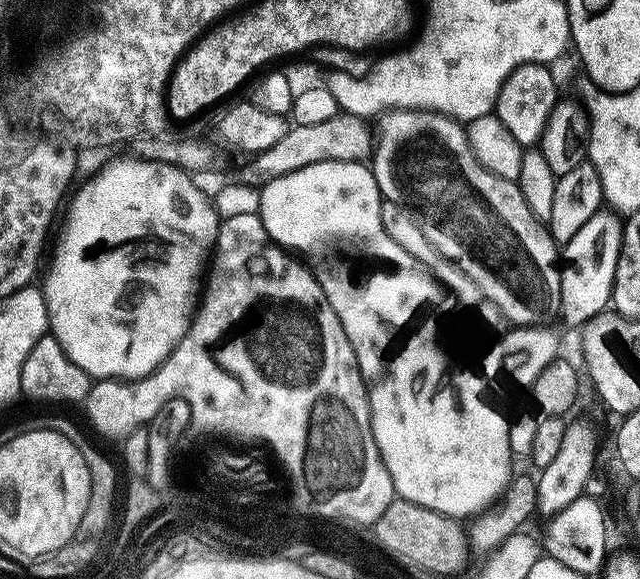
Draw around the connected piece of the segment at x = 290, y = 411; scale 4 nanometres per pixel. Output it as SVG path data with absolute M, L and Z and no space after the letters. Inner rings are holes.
M243 213L243 217L231 217L221 219L217 228L217 241L211 252L211 266L207 271L207 282L203 287L203 294L199 299L199 306L190 322L185 336L177 342L177 347L153 370L150 375L143 375L140 379L122 381L120 379L102 379L94 382L89 389L89 395L83 401L83 408L89 414L93 427L101 435L109 439L120 440L134 431L137 427L148 425L162 407L171 403L173 398L183 397L184 400L192 400L193 411L196 412L197 423L205 427L217 427L218 430L235 431L240 435L259 435L271 439L277 451L289 469L293 472L293 479L297 479L297 491L301 499L309 503L314 511L321 511L322 516L349 515L349 525L354 519L369 520L379 517L387 505L391 505L395 498L391 473L387 473L387 465L381 459L379 449L375 445L373 426L369 416L369 388L365 386L365 379L357 367L357 354L319 281L313 276L313 272L300 258L294 257L288 250L282 249L269 238L267 229L263 225L260 214L252 215ZM321 399L321 419L309 419L309 427L321 427L321 455L317 455L317 467L305 467L309 463L309 455L301 455L305 451L305 415L313 411L313 400Z

